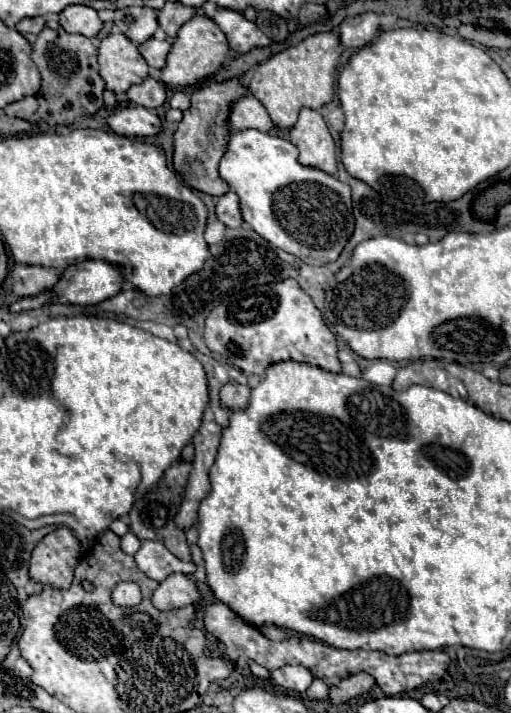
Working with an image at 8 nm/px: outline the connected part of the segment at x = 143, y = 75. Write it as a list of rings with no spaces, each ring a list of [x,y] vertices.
[[[113,31],[99,45],[99,75],[105,79],[107,89],[123,95],[131,85],[143,83],[149,77],[149,65],[131,39]]]

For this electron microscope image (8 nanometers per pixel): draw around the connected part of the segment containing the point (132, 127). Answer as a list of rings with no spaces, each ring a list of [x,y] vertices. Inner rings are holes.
[[[132,103],[111,113],[107,117],[107,125],[113,133],[125,137],[151,137],[161,131],[161,119],[157,115]]]

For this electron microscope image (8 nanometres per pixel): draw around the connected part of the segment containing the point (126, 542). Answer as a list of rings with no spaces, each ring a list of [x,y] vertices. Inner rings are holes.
[[[129,531],[125,537],[121,537],[121,549],[127,553],[127,555],[135,555],[137,553],[137,549],[139,549],[139,545],[141,545],[141,541]]]

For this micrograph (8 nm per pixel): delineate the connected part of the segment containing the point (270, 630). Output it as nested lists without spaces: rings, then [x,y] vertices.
[[[263,625],[261,633],[267,639],[271,639],[271,641],[283,641],[283,639],[287,639],[287,631],[281,629],[281,627],[275,627],[275,625]]]

